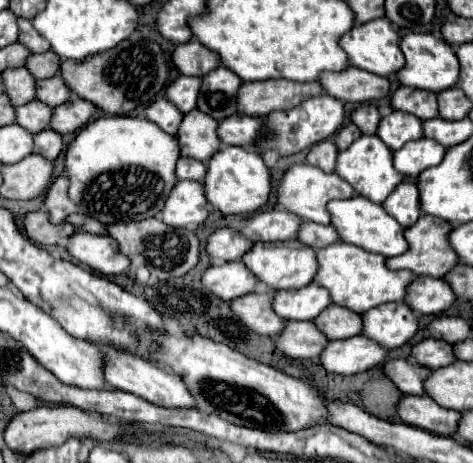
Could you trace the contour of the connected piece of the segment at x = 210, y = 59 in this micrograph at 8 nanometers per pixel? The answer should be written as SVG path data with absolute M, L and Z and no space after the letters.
M196 38L186 44L178 44L172 52L172 60L182 74L200 76L200 78L222 66L220 54L208 50Z

